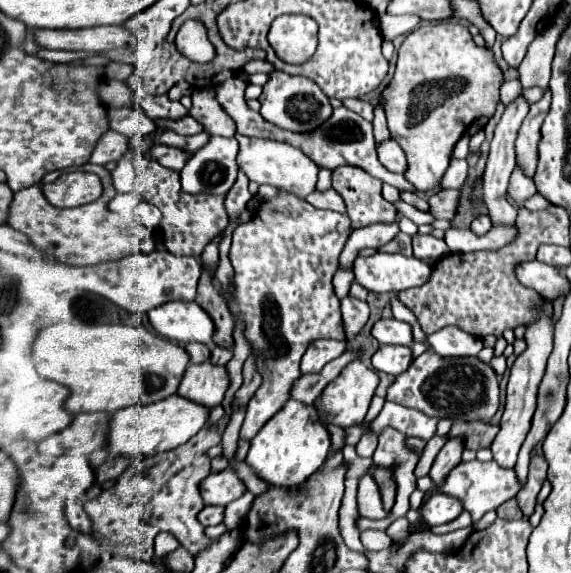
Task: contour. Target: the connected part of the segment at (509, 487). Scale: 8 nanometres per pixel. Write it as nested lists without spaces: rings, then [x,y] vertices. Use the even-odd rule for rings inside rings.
[[[478,459],[470,461],[470,463],[460,463],[456,465],[446,479],[442,481],[442,485],[436,485],[428,475],[418,479],[418,489],[428,493],[428,491],[438,491],[438,493],[446,493],[452,495],[456,499],[462,501],[464,509],[472,515],[472,521],[476,523],[478,519],[482,519],[484,513],[498,509],[498,505],[502,505],[504,501],[512,499],[518,491],[520,491],[520,483],[516,479],[516,473],[512,469],[502,469],[496,465],[496,461],[488,461],[488,463],[480,463]]]

